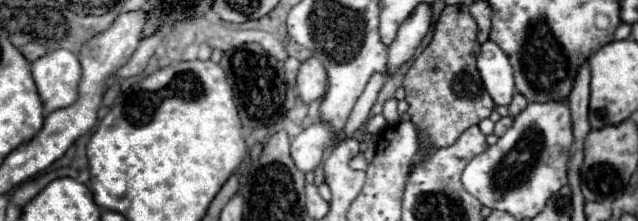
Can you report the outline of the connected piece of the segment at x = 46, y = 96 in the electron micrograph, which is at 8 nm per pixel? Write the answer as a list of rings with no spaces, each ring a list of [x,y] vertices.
[[[55,49],[33,61],[31,73],[45,113],[69,107],[77,99],[81,65],[75,53],[67,49]]]

